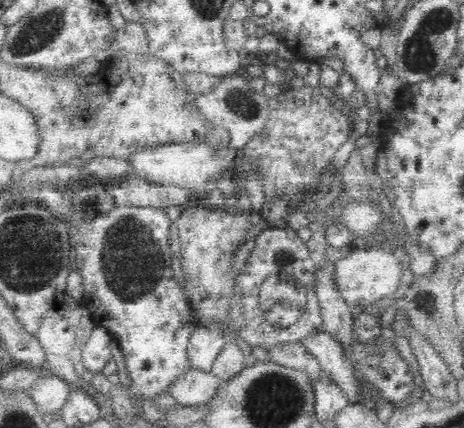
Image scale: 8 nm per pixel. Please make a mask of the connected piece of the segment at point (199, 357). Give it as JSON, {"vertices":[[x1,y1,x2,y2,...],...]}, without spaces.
{"vertices":[[199,325,187,346,187,357,192,369,211,372,219,352,227,342,217,328]]}

